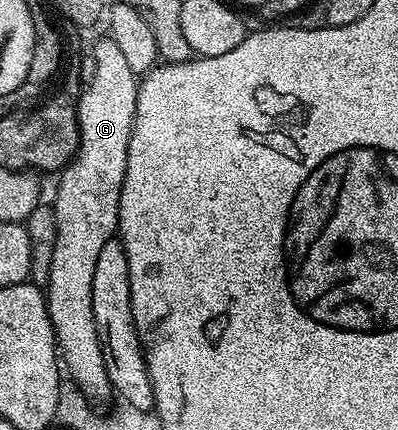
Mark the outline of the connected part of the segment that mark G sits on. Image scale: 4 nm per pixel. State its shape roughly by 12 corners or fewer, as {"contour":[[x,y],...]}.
{"contour":[[108,36],[57,175],[44,287],[61,365],[111,397],[92,316],[118,233],[139,75]]}

